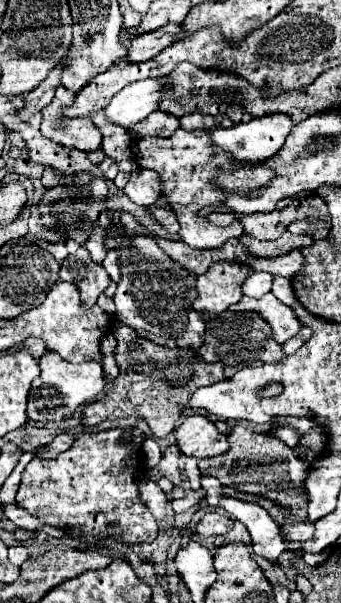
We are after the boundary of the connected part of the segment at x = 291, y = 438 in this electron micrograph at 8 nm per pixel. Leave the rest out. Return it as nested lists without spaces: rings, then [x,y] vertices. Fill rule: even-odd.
[[[281,426],[281,428],[275,428],[273,432],[269,432],[269,434],[273,434],[273,436],[279,436],[283,442],[287,442],[291,448],[295,448],[297,446],[297,440],[301,438],[299,436],[299,432],[295,430],[295,428],[289,428],[289,426]]]

